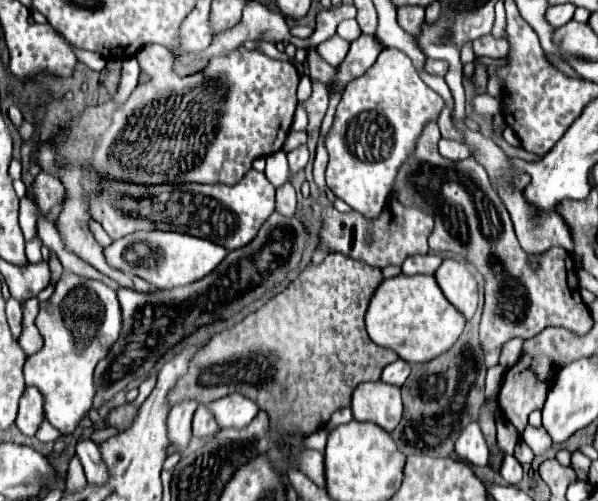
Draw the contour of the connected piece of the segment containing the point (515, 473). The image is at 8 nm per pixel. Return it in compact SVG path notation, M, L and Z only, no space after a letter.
M499 452L497 456L495 456L495 462L497 462L497 466L501 464L501 470L499 470L499 474L503 476L503 480L507 482L507 484L519 484L521 482L521 478L523 478L523 468L521 468L521 464L515 460L515 456L511 456L511 454L505 454L505 458L503 458L503 452Z

